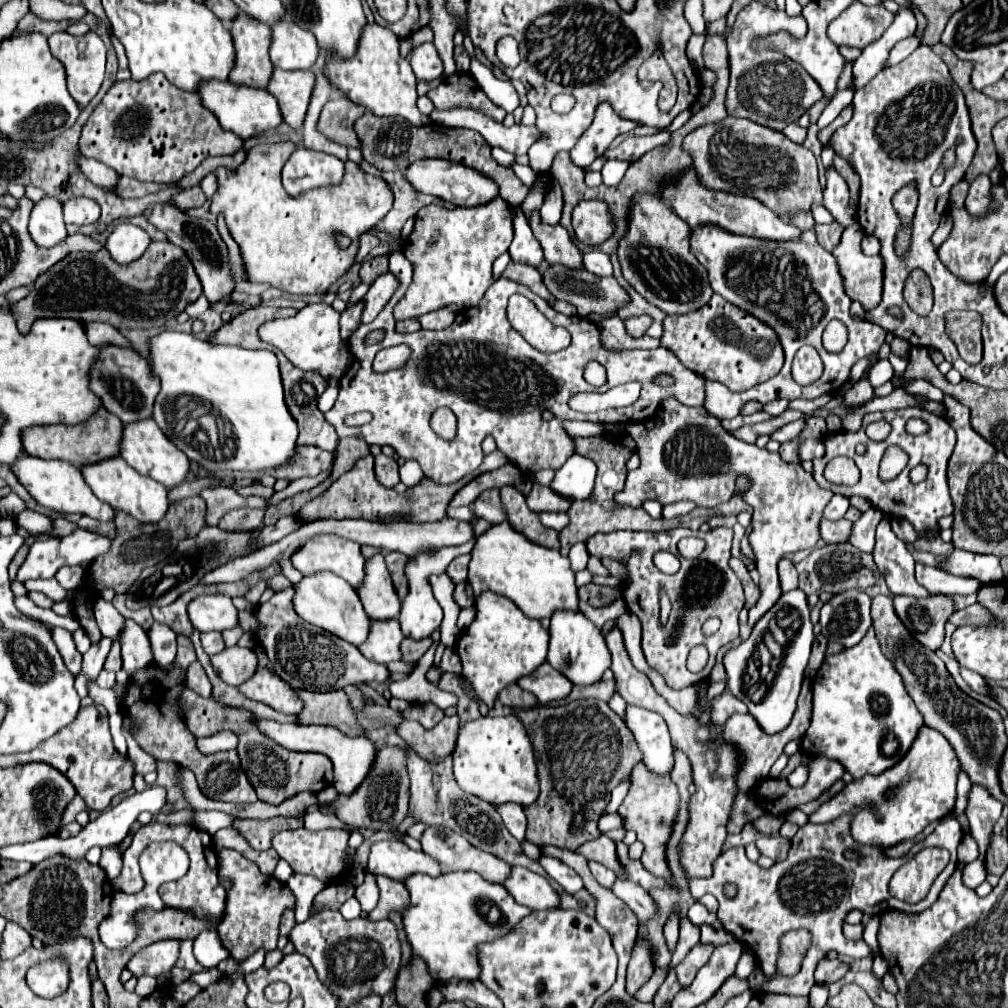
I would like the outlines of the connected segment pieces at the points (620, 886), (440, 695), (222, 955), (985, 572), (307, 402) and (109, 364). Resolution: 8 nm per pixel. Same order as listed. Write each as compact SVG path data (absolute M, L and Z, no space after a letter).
M616 879L612 893L616 897L620 897L634 913L640 921L648 921L654 919L658 915L658 905L656 901L650 897L650 893L646 889L642 889L638 883L632 881L620 881Z
M438 641L424 653L424 657L418 663L418 667L406 679L390 683L392 697L406 699L410 703L434 703L442 711L448 709L448 707L452 707L456 703L456 697L450 697L450 693L440 691L436 685L432 685L426 679L428 663L434 663L434 651L436 651L436 647L438 647Z
M210 929L210 931L200 933L200 937L196 937L196 941L194 941L194 957L198 959L198 963L202 967L212 969L222 959L228 959L230 957L230 951L220 945L218 931L216 929Z
M954 549L954 553L940 563L940 569L948 571L952 575L978 577L982 583L992 583L992 585L994 585L994 581L1004 579L998 557L966 553L960 549Z
M276 347L270 349L272 353L276 353L278 361L280 361L280 373L282 373L282 383L284 383L284 395L286 395L286 405L290 409L290 413L296 417L298 427L300 427L300 437L298 437L298 445L316 445L320 449L328 449L334 451L336 447L336 429L324 419L324 415L318 411L316 401L318 397L326 391L328 381L322 379L320 373L316 371L302 371L298 367L294 367L284 353L280 353Z
M102 347L100 361L90 373L90 389L102 399L102 405L122 423L152 419L154 401L160 393L160 381L152 377L152 365L132 349Z

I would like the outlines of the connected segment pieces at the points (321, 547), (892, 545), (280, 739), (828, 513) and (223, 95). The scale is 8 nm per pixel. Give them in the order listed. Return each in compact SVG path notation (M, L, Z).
M334 535L314 537L314 541L298 549L290 561L302 575L330 571L346 579L354 589L362 585L366 565L358 543L342 541L342 537Z
M882 519L876 529L876 547L872 555L878 569L884 573L892 595L930 597L930 591L914 579L914 559L906 549L906 543L894 535L888 519Z
M258 719L258 729L286 749L312 751L330 757L330 761L334 763L334 787L340 795L346 797L350 797L350 793L354 793L354 789L358 789L358 785L362 785L362 781L368 777L370 769L374 767L374 757L378 753L378 747L368 737L348 737L330 725L298 725Z
M834 495L834 497L830 499L830 503L826 505L826 509L824 509L824 519L840 521L840 519L846 515L848 507L850 507L850 503L848 503L846 497L842 497L842 495Z
M204 81L198 89L198 95L202 103L218 117L220 125L228 131L234 131L240 139L250 139L258 133L266 133L270 129L276 129L282 123L282 113L278 109L278 101L274 95L262 89L250 89L232 85L230 81Z

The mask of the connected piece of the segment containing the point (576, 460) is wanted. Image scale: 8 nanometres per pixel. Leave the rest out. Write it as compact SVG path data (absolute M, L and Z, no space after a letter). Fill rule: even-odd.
M574 453L558 471L552 481L552 489L572 499L586 499L592 493L596 477L596 463Z

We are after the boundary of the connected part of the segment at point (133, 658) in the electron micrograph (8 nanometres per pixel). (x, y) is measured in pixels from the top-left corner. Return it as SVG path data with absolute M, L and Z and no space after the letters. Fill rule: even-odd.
M124 619L122 633L118 637L122 645L122 659L124 659L124 671L132 675L134 671L146 667L154 661L150 651L150 641L146 637L146 631L132 619Z

